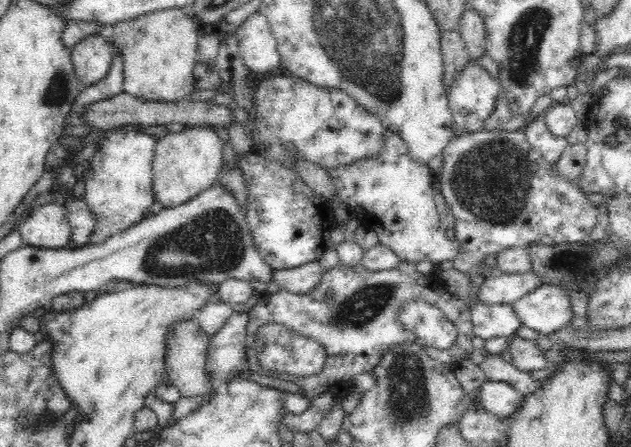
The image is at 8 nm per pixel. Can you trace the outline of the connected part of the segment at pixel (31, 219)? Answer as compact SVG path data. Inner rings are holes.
M61 201L30 208L20 228L25 245L41 248L63 248L70 240L71 227Z

